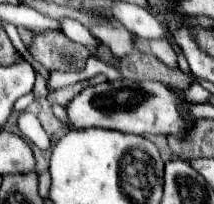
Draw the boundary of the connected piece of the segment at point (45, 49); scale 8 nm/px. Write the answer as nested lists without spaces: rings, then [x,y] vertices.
[[[35,30],[31,40],[31,56],[43,64],[45,70],[77,72],[85,68],[89,48],[69,40],[61,30]]]

